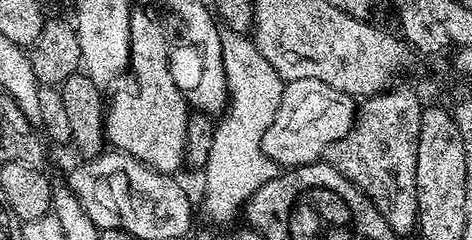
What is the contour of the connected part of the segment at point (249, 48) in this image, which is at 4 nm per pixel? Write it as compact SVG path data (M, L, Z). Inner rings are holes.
M223 26L219 29L219 41L221 42L221 58L225 66L229 103L222 117L224 120L220 119L216 123L213 150L209 154L207 167L202 169L201 176L203 176L203 208L207 211L208 218L227 224L238 212L240 215L244 205L250 201L253 194L257 194L257 190L261 190L261 186L265 186L265 182L269 182L277 175L277 165L263 149L263 139L265 130L269 130L273 118L277 118L277 106L281 106L281 94L285 82L279 77L277 70L269 66L265 54L257 50L255 41L250 35L235 32Z

